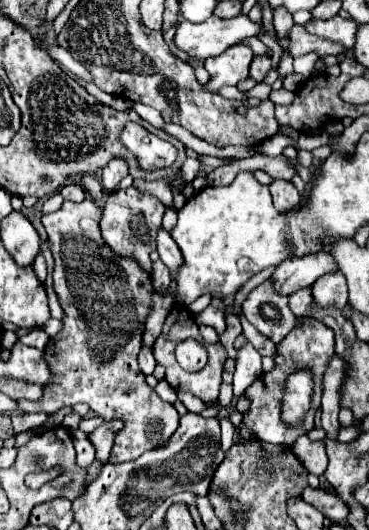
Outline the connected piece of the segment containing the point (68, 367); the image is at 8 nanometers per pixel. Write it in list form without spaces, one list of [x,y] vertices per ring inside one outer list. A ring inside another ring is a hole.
[[[86,199],[82,203],[64,201],[62,207],[54,213],[42,215],[42,225],[48,233],[48,241],[52,243],[52,255],[54,255],[54,291],[60,299],[60,305],[64,309],[64,329],[52,337],[46,345],[44,357],[50,369],[54,371],[52,387],[46,387],[42,401],[31,401],[20,399],[17,401],[18,408],[24,413],[34,411],[46,411],[54,413],[66,405],[74,403],[88,403],[90,409],[100,415],[106,421],[120,419],[124,423],[124,429],[116,433],[110,463],[124,463],[134,461],[138,455],[166,445],[174,431],[178,429],[178,411],[172,403],[162,401],[152,387],[146,385],[144,373],[140,371],[136,363],[136,355],[142,347],[142,327],[144,319],[148,315],[150,303],[152,303],[152,283],[150,277],[136,265],[134,259],[116,257],[102,241],[100,237],[100,207]]]

